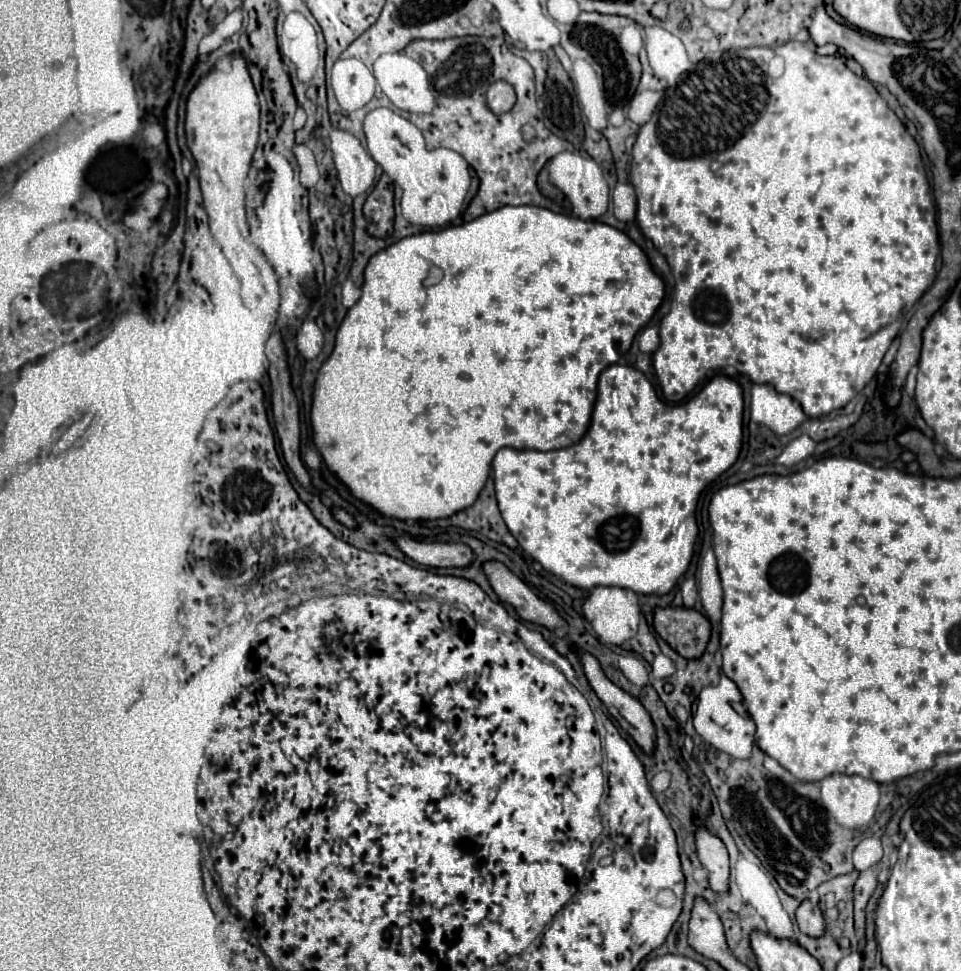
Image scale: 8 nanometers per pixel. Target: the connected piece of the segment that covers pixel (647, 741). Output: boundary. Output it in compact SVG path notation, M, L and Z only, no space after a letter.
M581 653L581 661L585 667L585 675L591 687L595 689L597 697L603 701L603 705L609 709L615 721L619 721L619 725L635 739L635 743L647 755L651 755L655 751L655 725L651 715L635 697L631 697L605 677L593 655Z

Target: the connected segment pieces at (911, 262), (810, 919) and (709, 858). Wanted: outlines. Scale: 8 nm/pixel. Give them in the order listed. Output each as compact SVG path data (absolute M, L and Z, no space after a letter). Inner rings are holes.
M789 41L779 47L729 49L721 59L703 59L679 75L677 83L665 89L653 117L637 133L631 151L629 181L637 195L637 223L643 235L665 255L675 277L675 303L671 303L667 317L661 319L661 345L653 353L653 367L668 403L676 404L688 397L699 383L697 375L733 365L739 373L749 375L753 383L769 383L779 393L797 399L807 417L823 417L833 409L845 407L877 374L885 351L901 329L899 317L905 299L909 299L909 305L915 303L933 284L937 274L940 252L937 217L919 145L867 77L855 75L839 55L817 55L799 41ZM775 55L785 59L785 73L779 79L767 75L767 65ZM683 89L691 89L691 95ZM711 161L725 163L721 171L713 173L709 169Z
M809 899L801 901L801 905L799 905L797 923L799 923L799 929L809 937L823 935L823 929L825 929L823 913L821 913L819 905L813 905Z
M697 821L697 855L703 867L709 871L709 885L717 893L727 893L729 891L729 853L725 843L709 833L701 821Z

